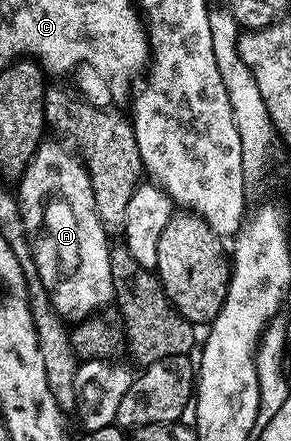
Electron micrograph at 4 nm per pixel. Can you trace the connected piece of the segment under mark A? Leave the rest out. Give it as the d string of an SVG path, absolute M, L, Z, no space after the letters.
M43 139L38 144L33 159L16 182L16 196L24 227L27 229L29 225L34 225L34 229L46 228L46 233L42 233L42 237L34 237L30 250L40 279L46 290L50 292L52 307L63 321L77 323L105 310L102 308L109 301L111 304L115 300L116 294L112 287L112 267L110 266L112 241L106 238L109 237L108 231L100 223L100 215L96 211L96 199L92 195L92 179L88 175L86 164L77 152L72 151L69 144L58 141Z

